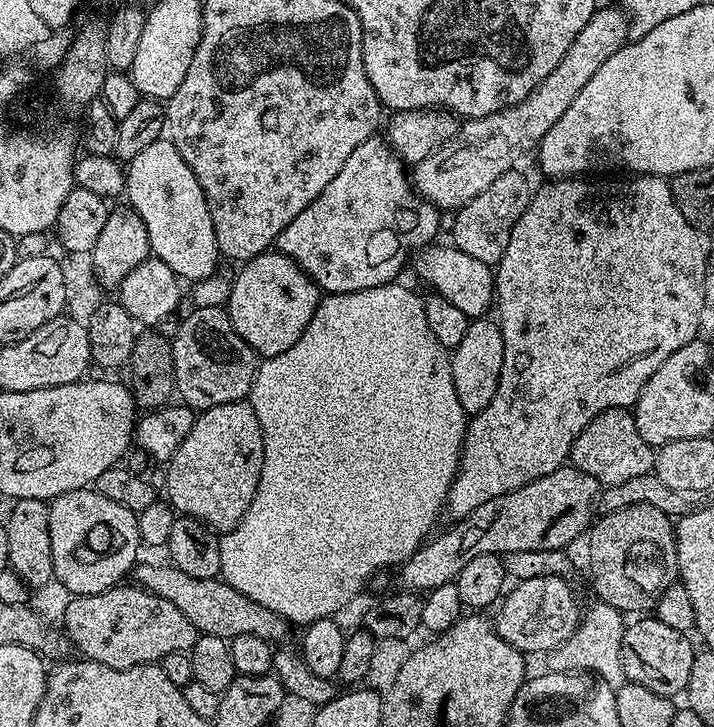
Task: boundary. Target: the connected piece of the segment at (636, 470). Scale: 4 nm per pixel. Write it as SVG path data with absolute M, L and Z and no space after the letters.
M611 408L598 414L574 438L574 446L570 457L571 467L582 470L582 474L590 474L601 484L621 484L629 478L638 478L642 474L652 472L656 463L656 453L651 444L638 434L636 417L627 408Z

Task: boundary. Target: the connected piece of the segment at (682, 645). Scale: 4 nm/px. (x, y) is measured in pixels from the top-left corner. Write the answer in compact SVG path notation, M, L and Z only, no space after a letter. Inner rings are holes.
M636 618L624 629L620 661L624 667L625 677L631 683L646 686L646 690L654 690L654 694L676 698L683 693L690 682L690 669L694 666L697 649L692 648L685 633L674 630L674 626L666 626L666 622L655 618Z

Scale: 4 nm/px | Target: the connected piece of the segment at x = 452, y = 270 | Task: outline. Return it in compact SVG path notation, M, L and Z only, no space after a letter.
M440 243L425 246L415 253L414 264L416 260L417 274L432 287L431 291L435 295L446 298L446 302L450 302L450 306L458 306L458 310L462 310L462 314L466 314L469 318L487 317L496 299L496 277L493 269L486 262L478 262L478 258L470 258L470 254L462 254L462 250L458 250L454 246Z

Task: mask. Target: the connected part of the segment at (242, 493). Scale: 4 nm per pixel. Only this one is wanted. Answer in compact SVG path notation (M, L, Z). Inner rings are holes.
M247 399L205 408L190 426L190 434L182 438L182 446L167 461L166 499L179 515L193 516L217 534L229 532L242 522L250 502L254 502L263 461L262 430Z

